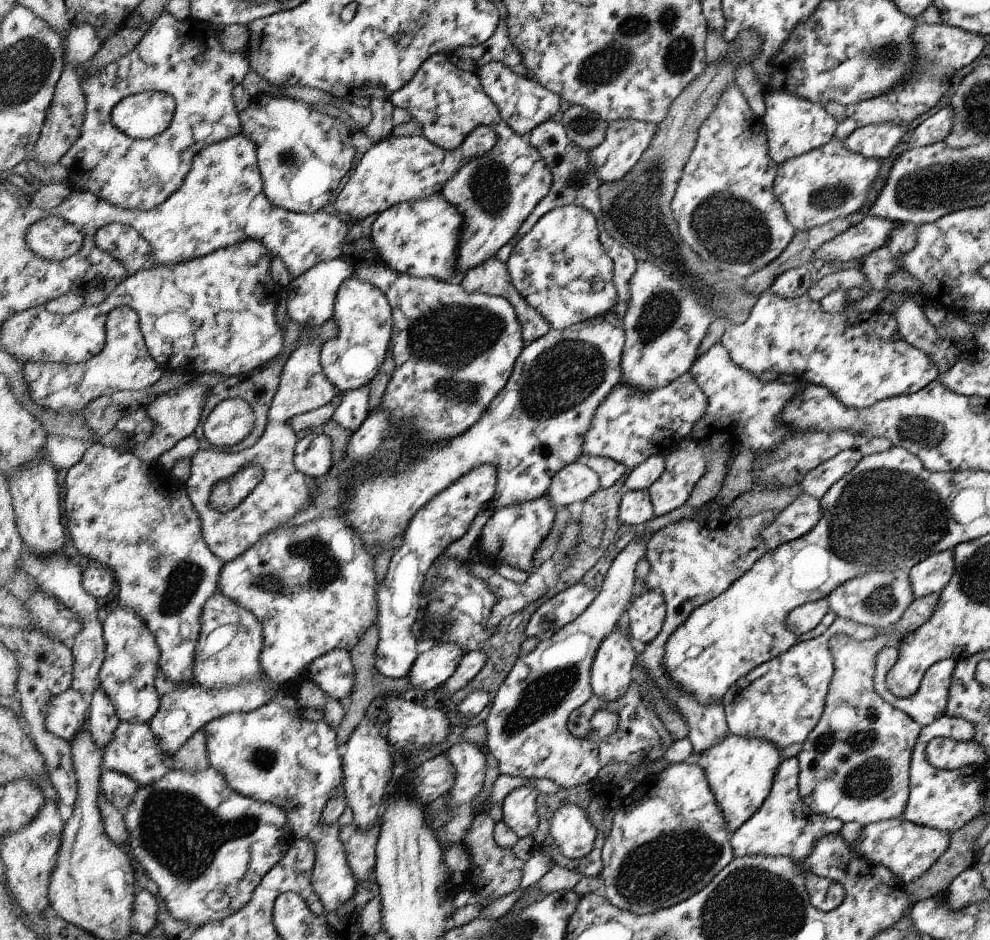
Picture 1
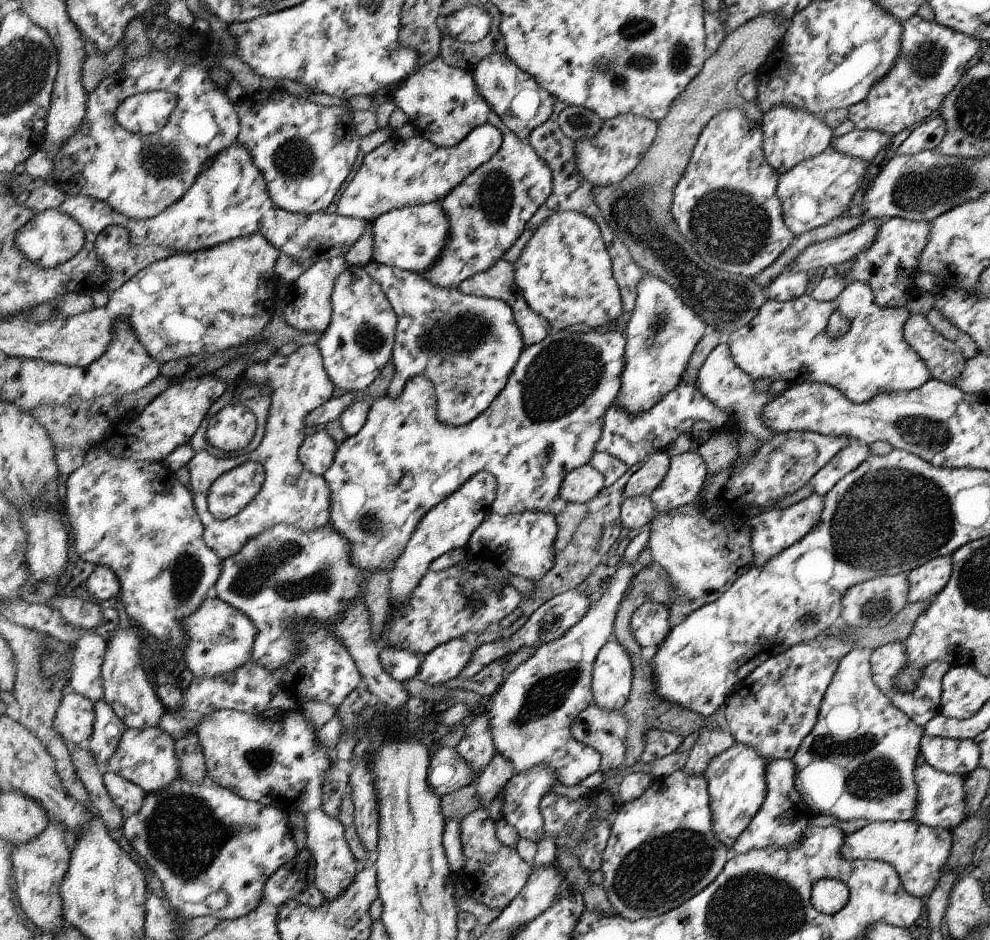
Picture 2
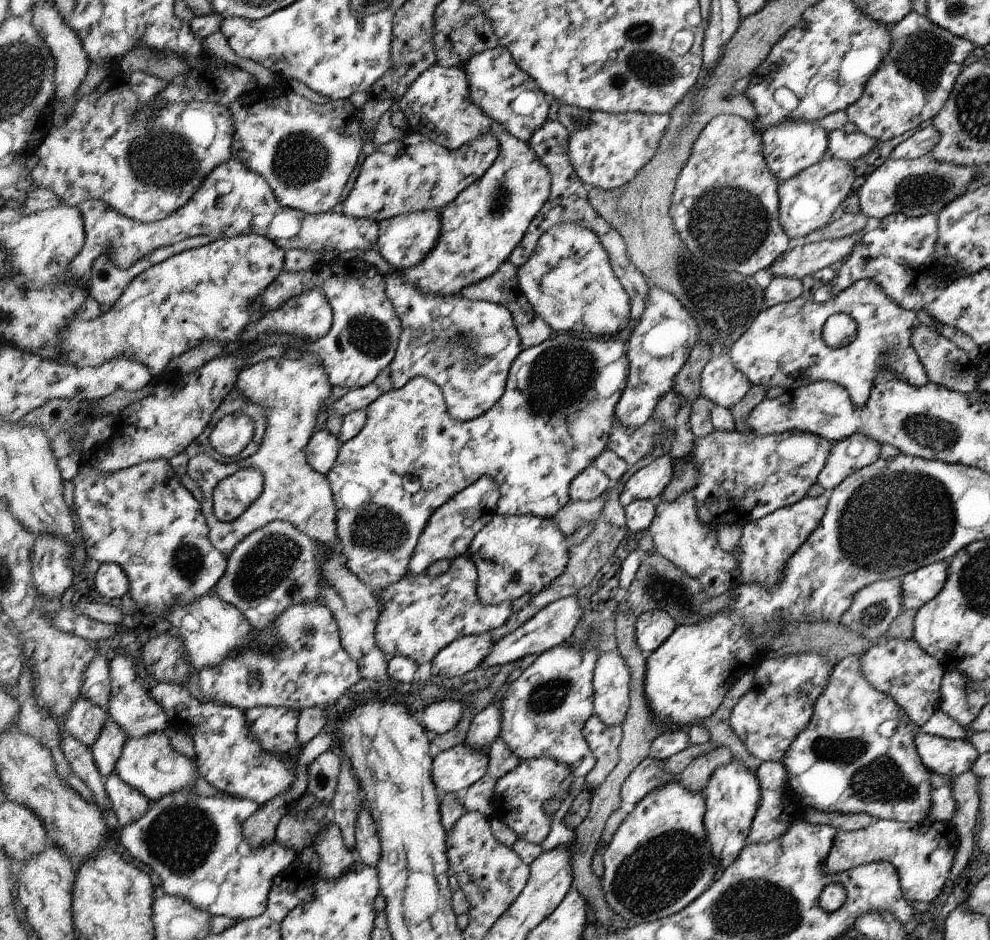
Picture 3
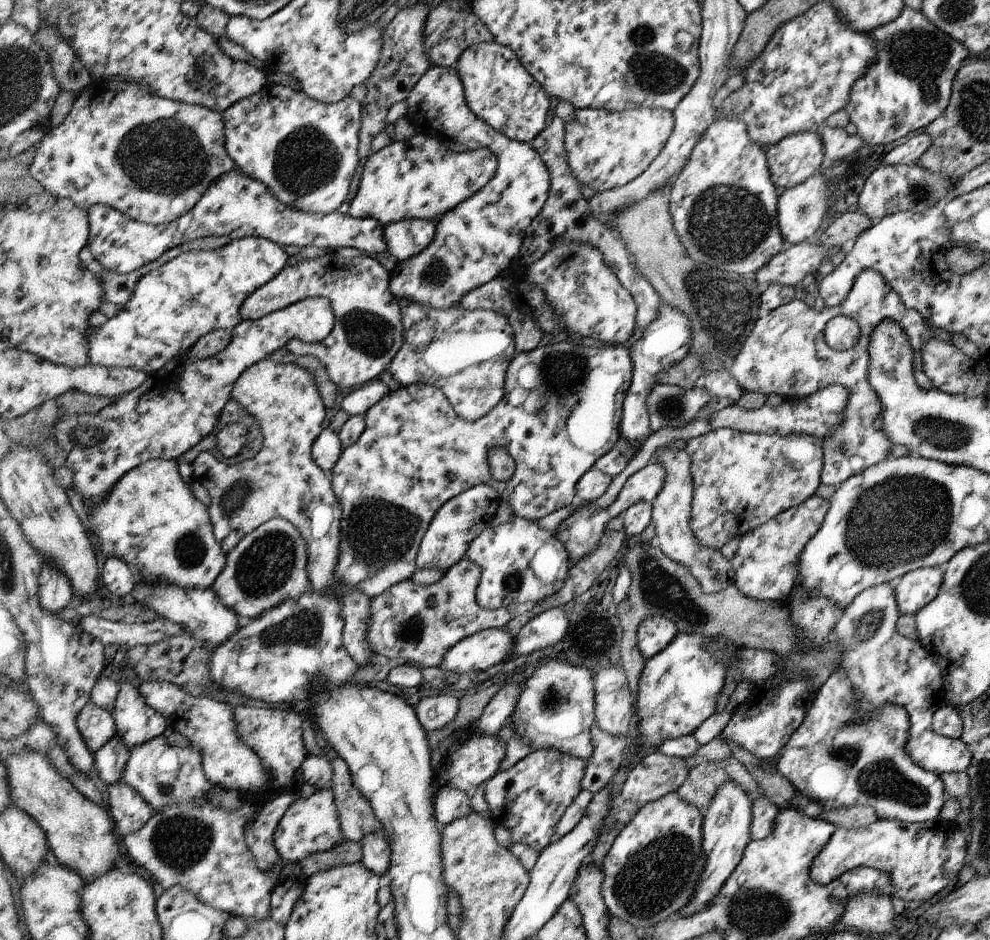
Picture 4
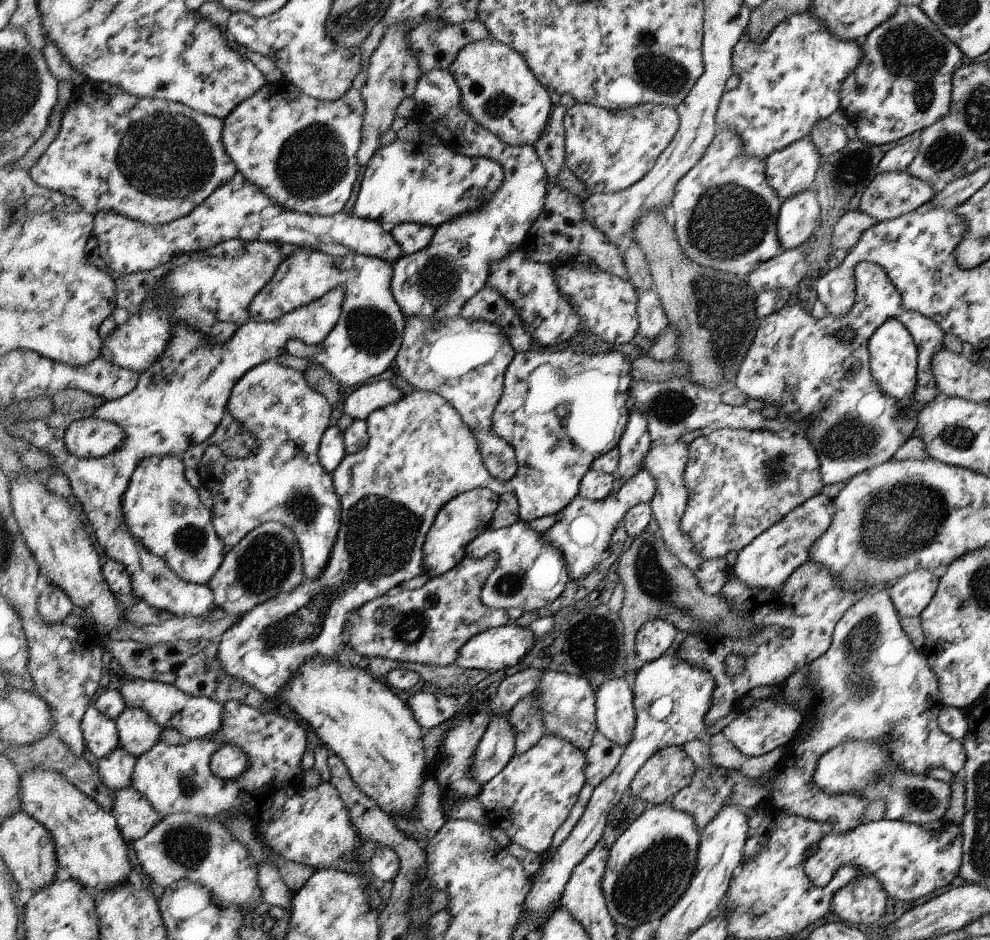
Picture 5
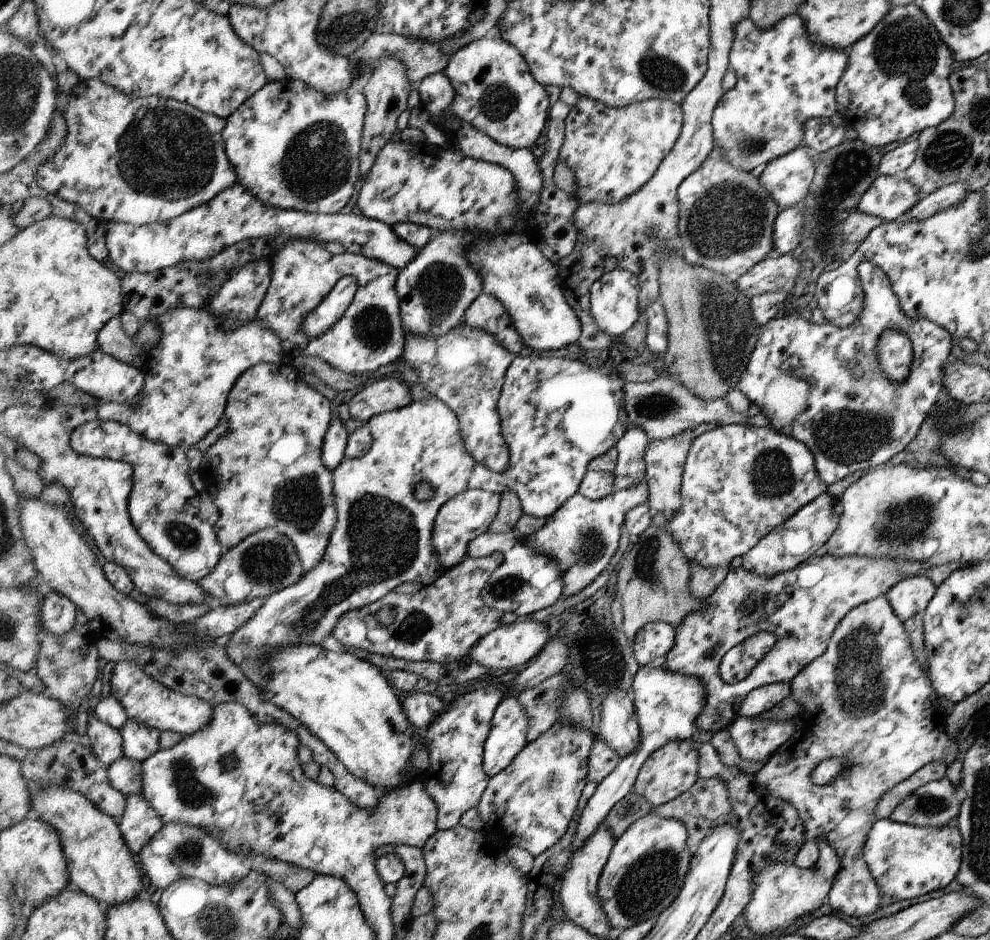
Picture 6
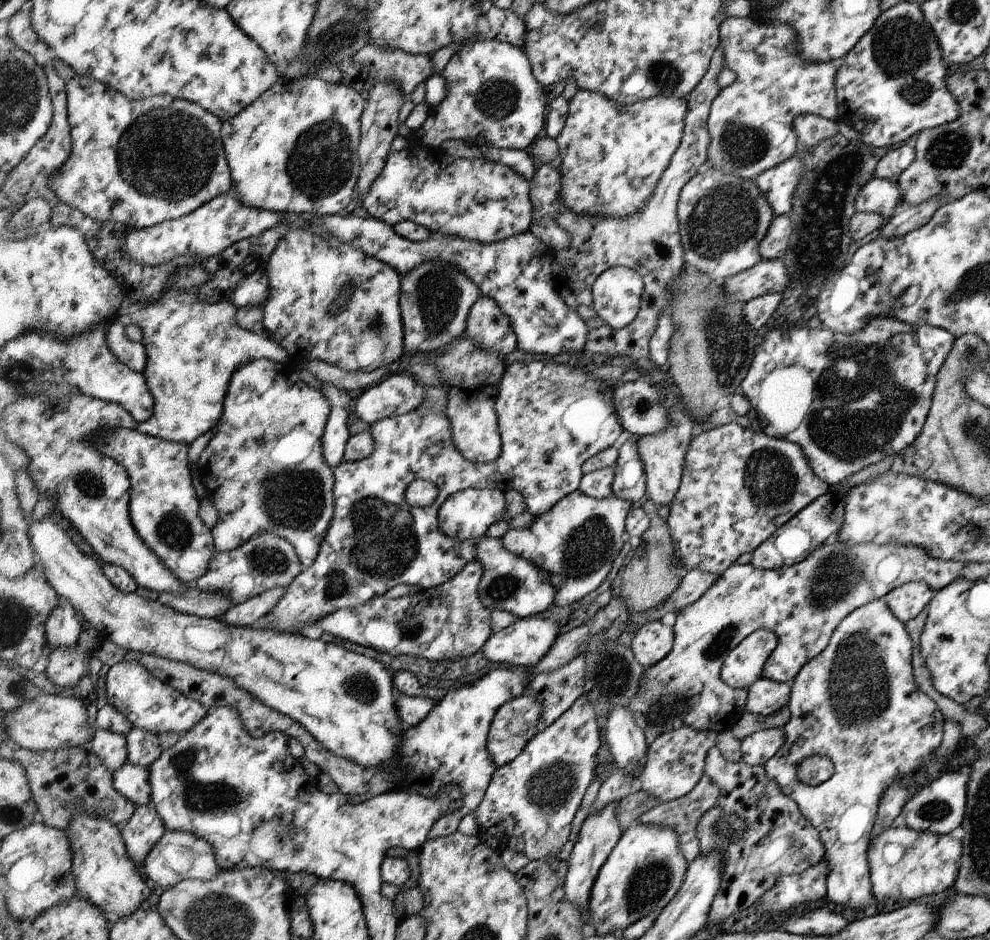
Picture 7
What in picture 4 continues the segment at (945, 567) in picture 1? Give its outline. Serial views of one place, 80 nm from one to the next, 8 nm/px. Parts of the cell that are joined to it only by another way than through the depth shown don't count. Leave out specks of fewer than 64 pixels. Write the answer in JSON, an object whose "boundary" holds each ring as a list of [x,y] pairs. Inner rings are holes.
{"boundary":[[[924,567],[907,572],[894,588],[899,613],[915,615],[932,602],[944,582],[944,568]]]}

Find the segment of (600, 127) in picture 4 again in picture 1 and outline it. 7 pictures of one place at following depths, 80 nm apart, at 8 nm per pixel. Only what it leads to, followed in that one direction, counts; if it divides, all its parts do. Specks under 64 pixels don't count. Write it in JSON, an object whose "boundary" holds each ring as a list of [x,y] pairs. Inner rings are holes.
{"boundary":[[[612,121],[609,123],[605,140],[596,149],[589,151],[590,162],[596,167],[597,177],[602,183],[621,181],[630,169],[641,160],[645,150],[652,146],[653,138],[659,131],[656,123],[646,121]]]}

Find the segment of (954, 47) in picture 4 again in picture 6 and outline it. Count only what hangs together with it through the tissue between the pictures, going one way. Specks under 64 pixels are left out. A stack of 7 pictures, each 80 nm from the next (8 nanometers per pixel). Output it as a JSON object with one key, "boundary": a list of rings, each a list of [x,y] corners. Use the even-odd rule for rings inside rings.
{"boundary":[[[919,2],[891,8],[865,37],[848,48],[847,54],[848,68],[837,84],[837,112],[846,127],[856,130],[857,137],[869,147],[902,142],[908,136],[938,126],[953,116],[956,100],[948,84],[948,76],[952,72],[953,52],[946,46]]]}

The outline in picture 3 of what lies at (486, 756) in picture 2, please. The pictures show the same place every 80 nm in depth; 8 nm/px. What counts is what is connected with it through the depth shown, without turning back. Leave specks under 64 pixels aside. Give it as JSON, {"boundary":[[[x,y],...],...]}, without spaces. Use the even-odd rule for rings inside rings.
{"boundary":[[[498,700],[479,712],[471,720],[464,743],[479,749],[490,748],[497,736],[501,734],[502,707],[502,701]]]}

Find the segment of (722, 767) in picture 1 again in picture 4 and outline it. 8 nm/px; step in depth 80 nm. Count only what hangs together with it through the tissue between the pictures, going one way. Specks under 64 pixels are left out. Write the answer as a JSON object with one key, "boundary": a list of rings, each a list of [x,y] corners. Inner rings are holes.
{"boundary":[[[728,781],[722,785],[712,799],[704,814],[704,828],[702,829],[704,835],[702,846],[706,855],[705,868],[698,879],[696,889],[693,890],[693,897],[690,897],[679,910],[680,917],[692,917],[710,909],[717,895],[720,895],[723,887],[726,886],[734,869],[741,864],[745,849],[752,840],[753,803],[747,792],[734,784],[734,781]]]}

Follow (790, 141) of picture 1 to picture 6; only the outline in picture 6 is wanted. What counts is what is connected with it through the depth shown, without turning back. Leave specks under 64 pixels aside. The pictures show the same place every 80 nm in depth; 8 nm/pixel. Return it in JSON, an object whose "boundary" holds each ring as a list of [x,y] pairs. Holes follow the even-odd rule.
{"boundary":[[[802,144],[758,171],[761,185],[772,195],[780,212],[806,198],[816,172],[813,160],[812,152]]]}

